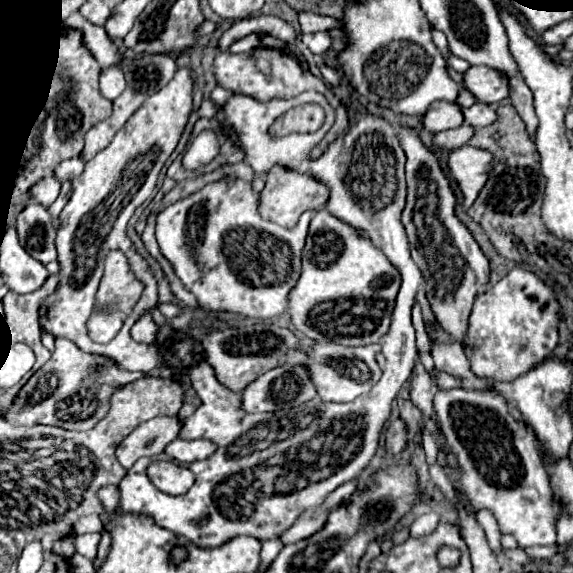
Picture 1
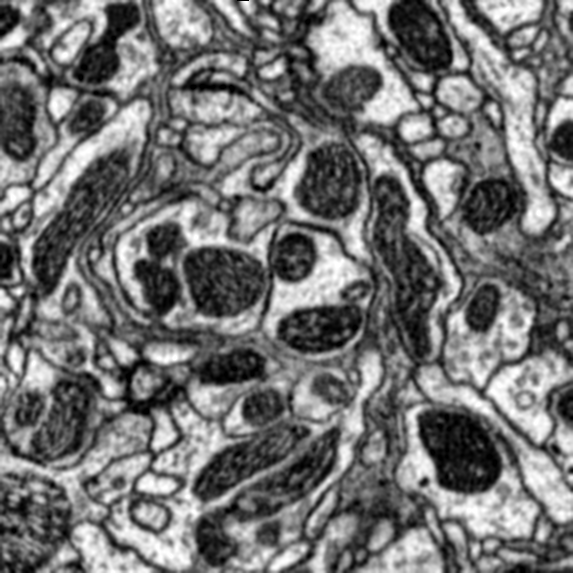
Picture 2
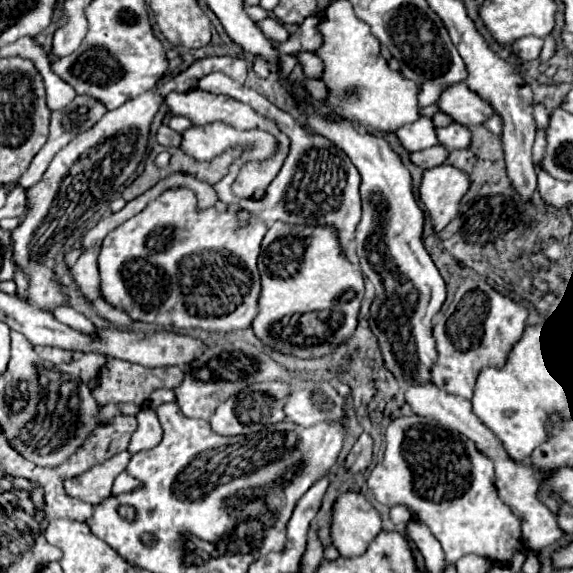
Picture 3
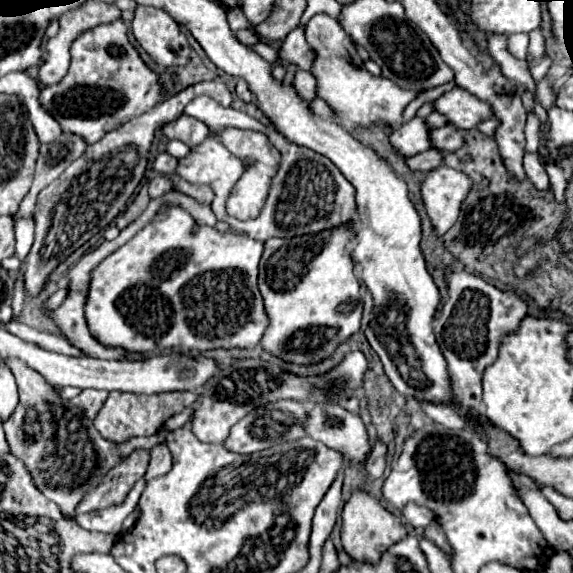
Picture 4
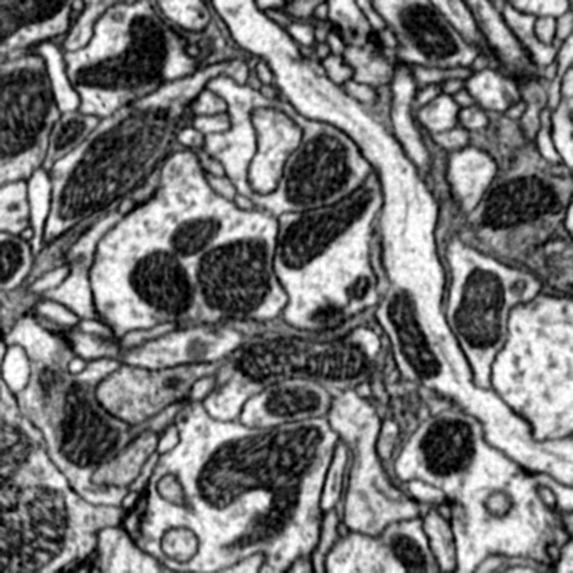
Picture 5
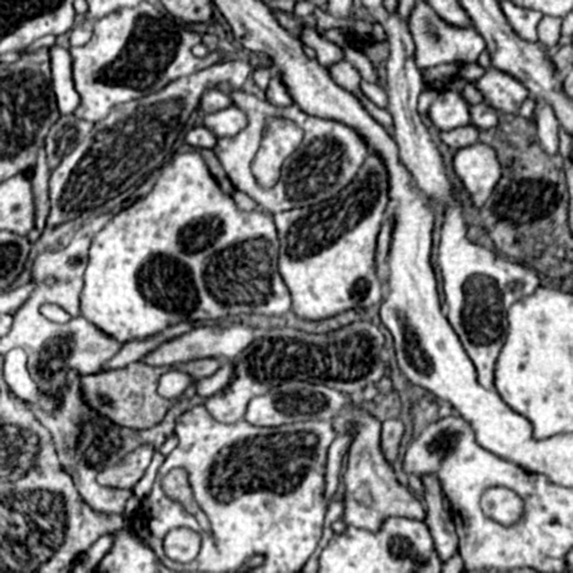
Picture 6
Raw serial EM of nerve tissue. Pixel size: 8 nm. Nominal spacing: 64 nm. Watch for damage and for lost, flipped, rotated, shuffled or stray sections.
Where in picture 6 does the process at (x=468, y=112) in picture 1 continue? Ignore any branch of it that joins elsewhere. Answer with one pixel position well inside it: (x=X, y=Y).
(x=483, y=116)

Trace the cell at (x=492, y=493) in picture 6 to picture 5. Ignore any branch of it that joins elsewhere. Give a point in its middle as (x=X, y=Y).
(x=498, y=504)

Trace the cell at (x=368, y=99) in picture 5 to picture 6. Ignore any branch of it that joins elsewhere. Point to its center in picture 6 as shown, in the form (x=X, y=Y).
(x=378, y=96)

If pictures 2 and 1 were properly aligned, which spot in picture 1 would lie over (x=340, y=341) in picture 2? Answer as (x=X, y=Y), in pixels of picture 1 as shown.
(x=371, y=327)

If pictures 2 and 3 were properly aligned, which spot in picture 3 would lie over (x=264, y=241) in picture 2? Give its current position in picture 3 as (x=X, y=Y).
(x=253, y=245)

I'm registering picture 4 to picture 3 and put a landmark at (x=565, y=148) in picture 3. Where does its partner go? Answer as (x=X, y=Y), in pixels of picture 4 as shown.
(x=554, y=144)

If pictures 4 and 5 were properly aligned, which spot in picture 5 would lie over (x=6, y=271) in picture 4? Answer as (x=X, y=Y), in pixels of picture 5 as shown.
(x=20, y=240)

